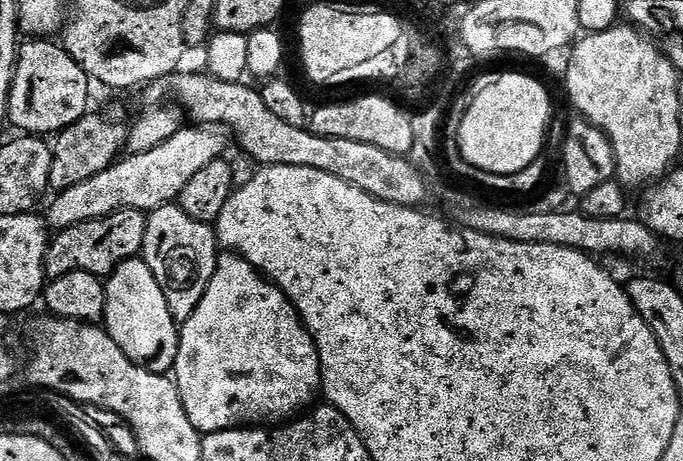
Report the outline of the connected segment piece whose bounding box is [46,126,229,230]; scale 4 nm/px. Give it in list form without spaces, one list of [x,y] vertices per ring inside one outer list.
[[[185,126],[178,134],[174,134],[174,138],[162,142],[162,146],[154,146],[154,150],[146,150],[146,154],[125,155],[106,170],[102,170],[102,174],[94,174],[86,178],[86,182],[78,182],[74,186],[63,189],[57,195],[60,197],[48,208],[47,223],[53,229],[63,230],[87,220],[97,220],[108,216],[111,212],[120,212],[123,208],[151,210],[179,201],[182,186],[186,186],[186,182],[190,182],[190,178],[194,178],[198,170],[210,166],[210,162],[221,159],[225,155],[224,147],[228,144],[227,139],[229,140],[229,137],[223,131],[212,126]]]

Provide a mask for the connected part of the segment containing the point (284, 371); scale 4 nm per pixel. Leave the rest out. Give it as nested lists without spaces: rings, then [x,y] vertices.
[[[225,251],[218,258],[214,278],[210,278],[210,286],[206,286],[206,294],[202,294],[202,302],[198,302],[198,310],[194,310],[179,329],[174,379],[182,406],[201,434],[245,426],[276,426],[295,417],[303,404],[311,405],[311,400],[321,395],[320,355],[316,339],[308,333],[300,313],[284,291],[246,262],[246,258],[234,252]]]

